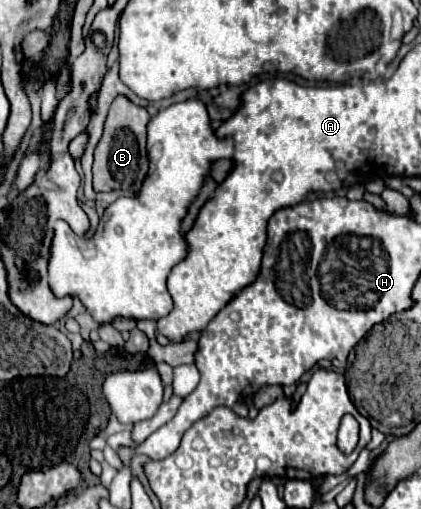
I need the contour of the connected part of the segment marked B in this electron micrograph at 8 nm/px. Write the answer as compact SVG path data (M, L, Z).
M125 95L115 97L105 121L103 137L99 145L95 147L95 161L93 161L93 191L95 193L119 189L119 185L123 183L133 183L133 189L141 185L141 179L145 177L145 171L147 171L145 129L149 119L151 115L147 113L147 109L137 107Z

